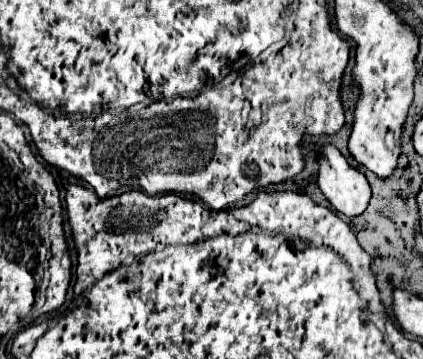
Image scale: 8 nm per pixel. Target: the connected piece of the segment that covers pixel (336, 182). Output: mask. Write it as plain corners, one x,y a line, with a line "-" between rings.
331,144
315,146
313,150
315,150
317,164
319,164
317,186
323,192
323,196
329,200
329,204
337,212
341,212
345,216
359,216
367,208
369,198
371,198
371,188
369,188
369,182
367,182
365,174
355,170
353,166
349,166
349,162
343,158
343,154
335,146
331,146

